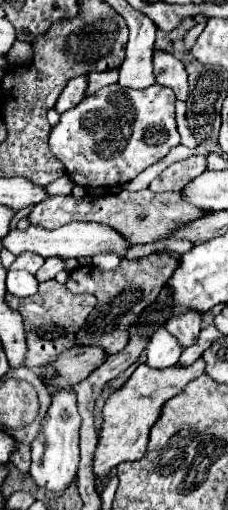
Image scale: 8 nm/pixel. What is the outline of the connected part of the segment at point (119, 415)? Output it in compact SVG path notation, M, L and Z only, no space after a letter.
M198 358L192 366L170 366L166 370L152 370L146 364L140 364L130 380L120 388L110 394L110 398L104 404L102 410L102 426L98 430L98 444L94 452L94 462L92 462L92 472L96 476L96 486L102 484L110 470L116 468L120 462L132 462L140 460L146 454L146 444L148 444L148 432L154 426L154 422L160 416L160 408L166 400L176 396L186 388L188 382L204 374L204 362Z

